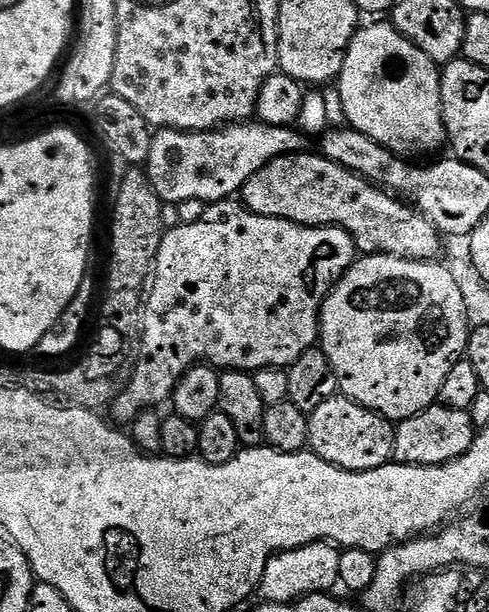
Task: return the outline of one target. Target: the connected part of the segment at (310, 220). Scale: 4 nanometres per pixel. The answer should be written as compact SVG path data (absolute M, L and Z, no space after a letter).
M308 153L283 154L270 164L266 164L262 170L254 172L254 176L246 180L239 193L246 209L258 216L290 220L299 226L337 226L352 237L357 251L364 256L389 254L395 258L409 258L415 262L430 262L441 257L439 254L442 235L434 228L434 224L430 224L430 220L418 216L416 207L401 202L399 198L393 198L377 186L370 185L361 174L355 174L334 164L324 157L323 153Z

